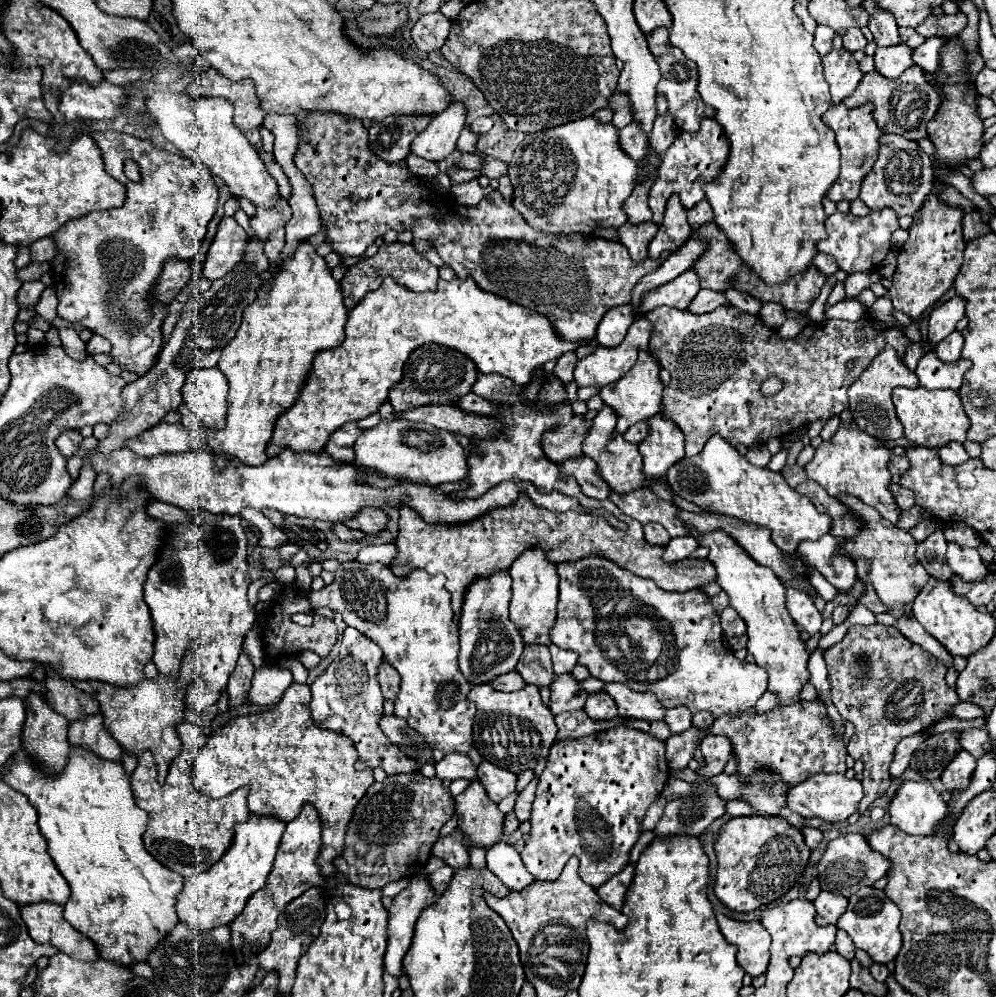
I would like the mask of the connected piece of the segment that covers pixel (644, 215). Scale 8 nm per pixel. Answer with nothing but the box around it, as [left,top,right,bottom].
[624,178,654,226]

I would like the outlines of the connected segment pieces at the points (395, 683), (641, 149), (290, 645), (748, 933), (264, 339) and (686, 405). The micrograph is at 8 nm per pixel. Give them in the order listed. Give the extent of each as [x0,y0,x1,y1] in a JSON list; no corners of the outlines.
[[378,660,400,700],[618,124,650,162],[260,586,338,664],[716,914,770,976],[206,242,348,464],[646,306,910,456]]

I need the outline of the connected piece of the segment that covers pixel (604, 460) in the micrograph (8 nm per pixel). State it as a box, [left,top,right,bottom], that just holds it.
[582,408,644,494]

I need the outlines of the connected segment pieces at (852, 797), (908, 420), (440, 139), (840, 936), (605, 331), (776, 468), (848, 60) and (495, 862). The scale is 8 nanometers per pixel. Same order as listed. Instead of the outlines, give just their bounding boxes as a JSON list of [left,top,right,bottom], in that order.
[[788,774,862,822],[892,386,970,448],[410,102,466,162],[834,930,855,960],[596,304,634,348],[767,448,788,472],[822,50,862,104],[486,842,534,892]]

